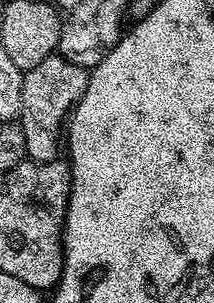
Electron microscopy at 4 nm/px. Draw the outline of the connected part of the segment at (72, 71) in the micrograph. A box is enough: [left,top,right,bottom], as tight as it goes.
[18,53,89,163]

